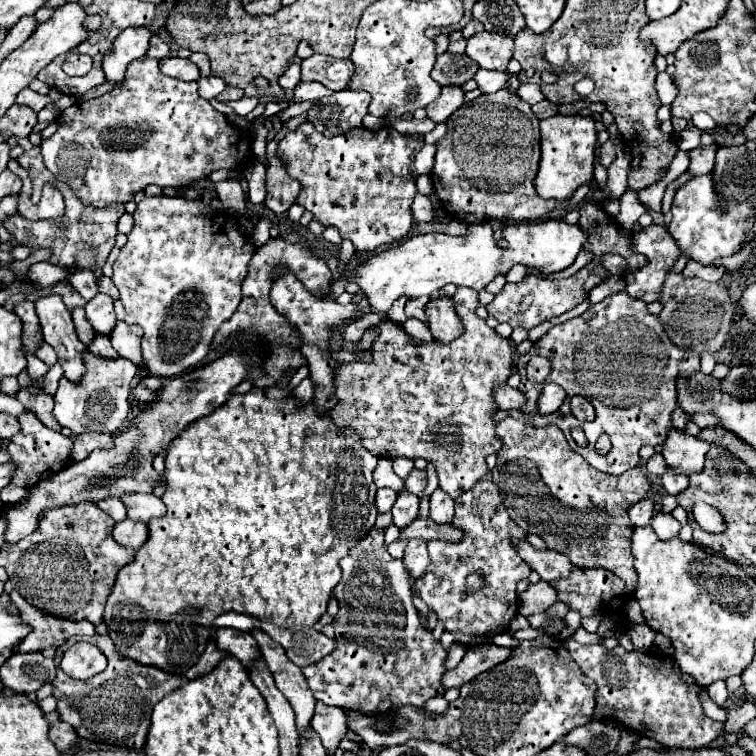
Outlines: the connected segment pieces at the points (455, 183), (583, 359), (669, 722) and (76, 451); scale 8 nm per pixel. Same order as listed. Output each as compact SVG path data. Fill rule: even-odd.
M501 89L497 93L481 95L475 101L463 103L449 119L447 133L437 141L435 167L431 173L431 181L435 185L435 195L441 201L443 211L465 223L483 223L483 221L505 221L505 223L527 223L537 221L545 213L555 209L557 201L545 201L537 195L533 187L533 179L539 169L541 147L539 147L539 119L531 111L531 105L523 101L515 91Z
M625 291L605 297L601 303L589 305L589 309L569 319L561 325L551 327L539 341L533 343L531 351L517 359L517 369L521 375L519 391L525 393L525 407L521 413L531 417L531 427L547 427L547 423L557 425L573 451L577 451L591 467L609 473L623 475L625 471L637 467L639 449L643 445L663 445L667 431L671 431L671 413L677 409L677 379L699 371L699 357L693 351L675 347L661 321L647 313L647 303L629 297ZM533 355L541 355L551 361L551 373L543 383L531 383L525 375L525 365ZM545 383L557 383L567 391L567 399L559 411L551 415L537 413L537 399ZM581 395L589 399L597 411L593 423L577 421L571 415L571 397ZM571 427L581 427L589 439L587 447L579 447L571 437ZM607 433L613 449L607 457L595 451L595 441L599 435Z
M573 637L565 641L565 649L597 685L593 721L603 719L621 723L637 735L657 739L669 749L701 749L725 735L723 723L717 723L703 713L699 701L701 687L689 675L681 675L679 665L673 659L653 651L625 651L623 647L607 651L601 643L581 645Z
M81 433L73 439L73 453L71 463L79 463L87 459L87 455L95 449L111 449L113 447L113 435L109 433Z

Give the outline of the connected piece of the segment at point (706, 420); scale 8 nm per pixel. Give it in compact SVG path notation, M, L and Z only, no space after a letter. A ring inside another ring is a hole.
M695 413L691 419L693 419L701 429L705 429L707 425L719 425L717 415L711 415L711 413Z

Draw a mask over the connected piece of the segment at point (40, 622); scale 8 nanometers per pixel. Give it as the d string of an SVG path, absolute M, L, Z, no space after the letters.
M17 591L11 593L11 601L17 603L23 621L31 625L31 633L17 647L21 653L37 653L45 647L59 647L73 635L95 635L95 627L89 621L67 621L53 617L29 605Z

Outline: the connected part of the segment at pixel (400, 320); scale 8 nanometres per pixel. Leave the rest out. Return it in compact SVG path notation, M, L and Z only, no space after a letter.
M401 296L393 303L391 309L387 313L390 320L400 325L402 325L407 320L404 309L408 299L409 297L407 296Z

